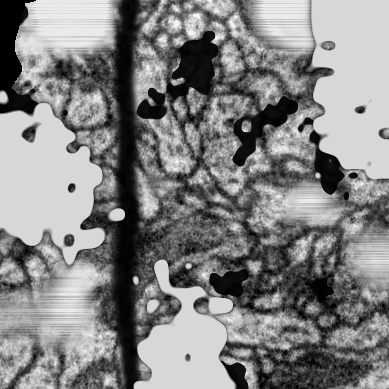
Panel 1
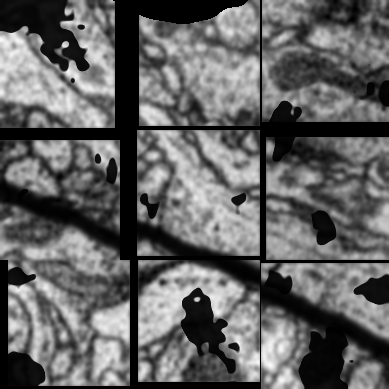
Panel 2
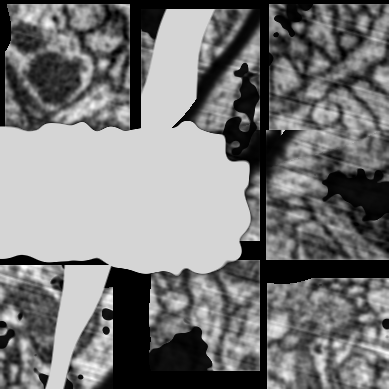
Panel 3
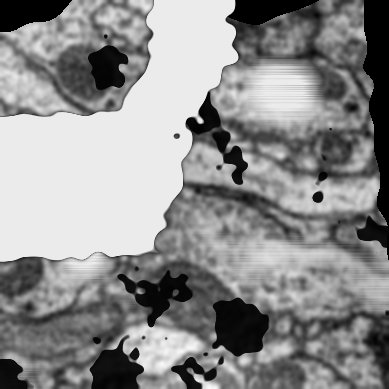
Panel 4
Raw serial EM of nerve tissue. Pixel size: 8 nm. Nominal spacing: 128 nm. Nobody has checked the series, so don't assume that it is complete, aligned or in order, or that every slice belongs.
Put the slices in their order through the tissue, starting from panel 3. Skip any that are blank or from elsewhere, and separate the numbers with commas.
3, 1, 4, 2

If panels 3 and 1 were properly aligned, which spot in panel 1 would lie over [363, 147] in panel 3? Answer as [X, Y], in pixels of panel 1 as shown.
[272, 284]

